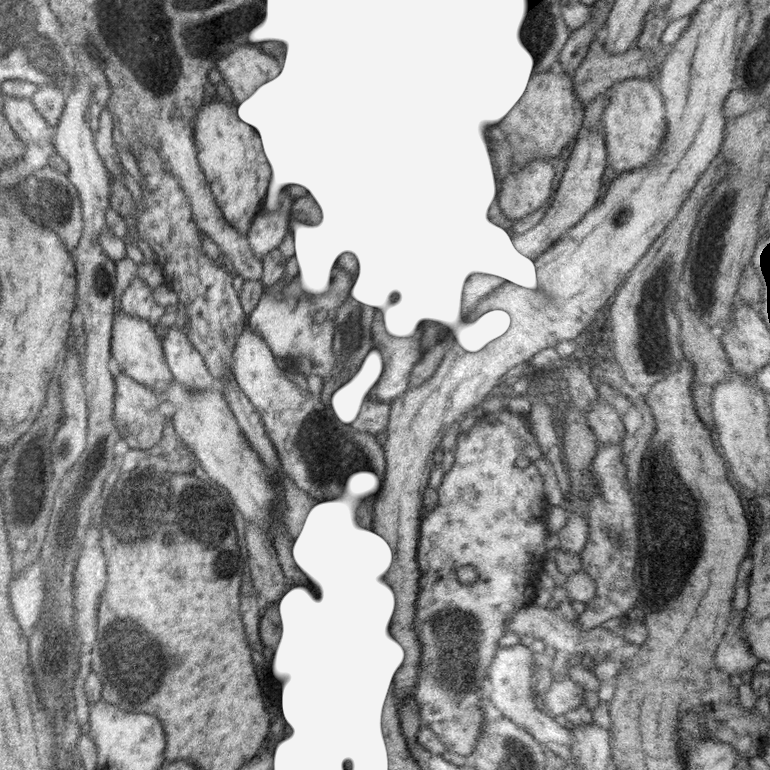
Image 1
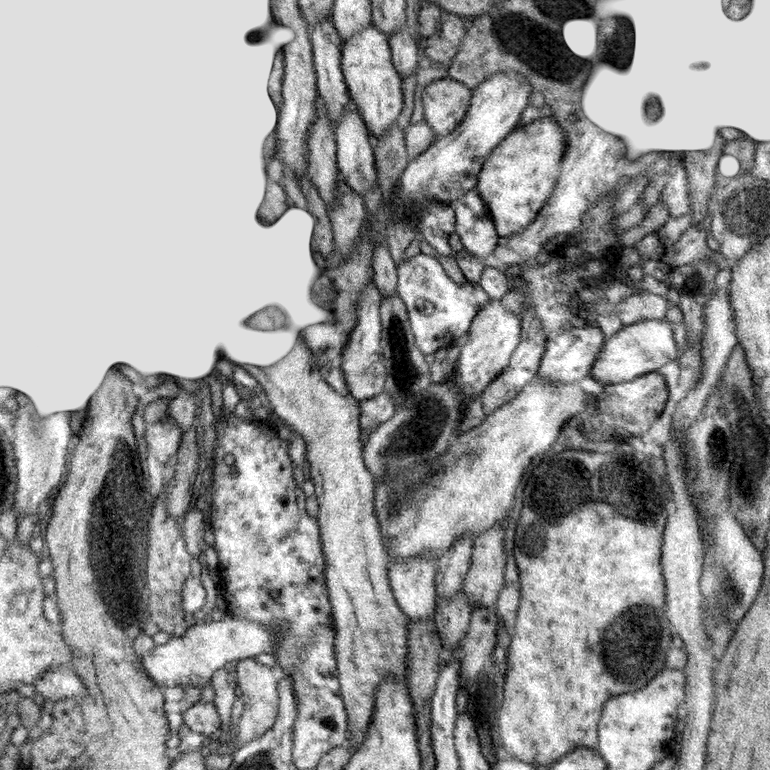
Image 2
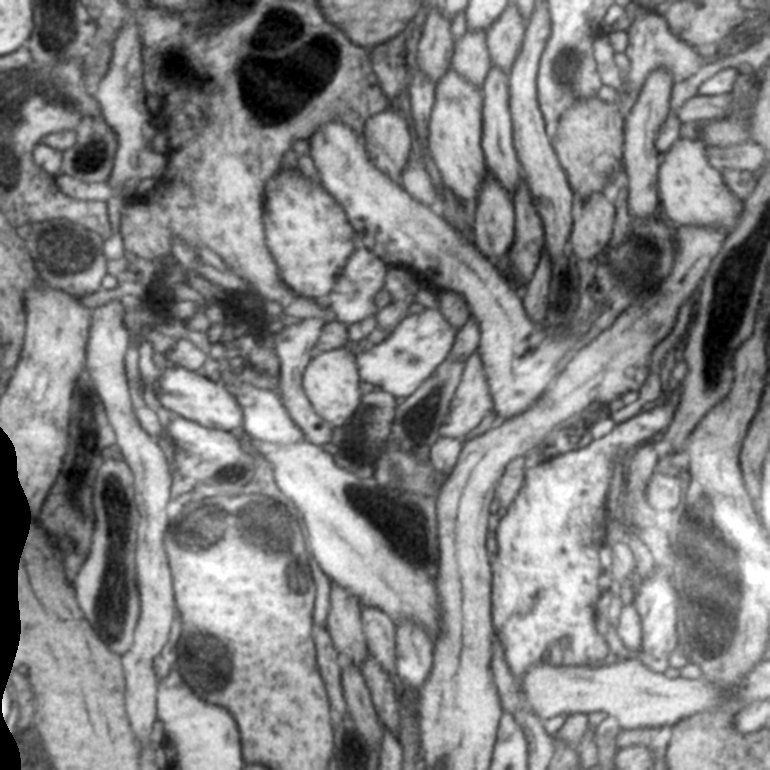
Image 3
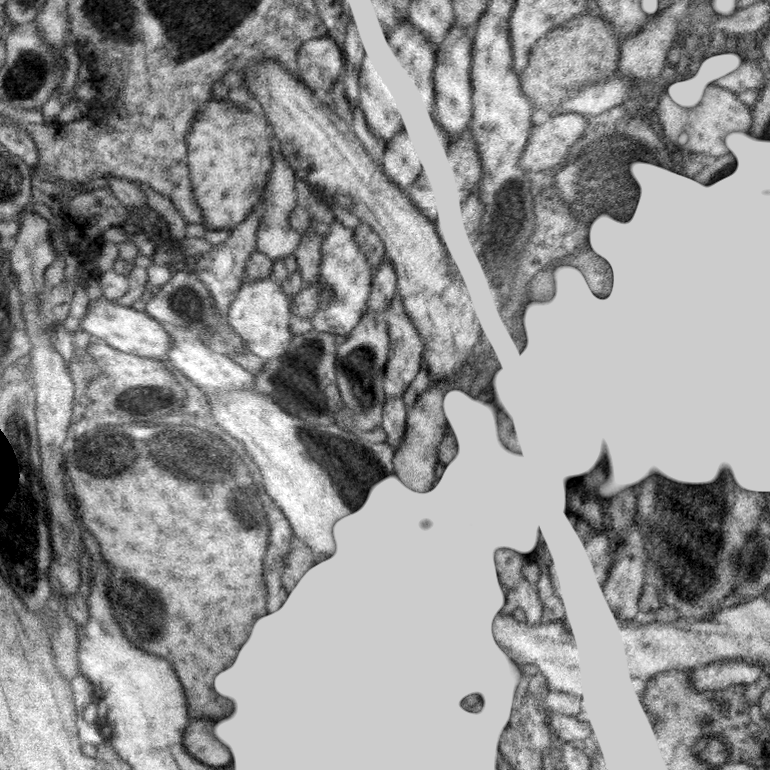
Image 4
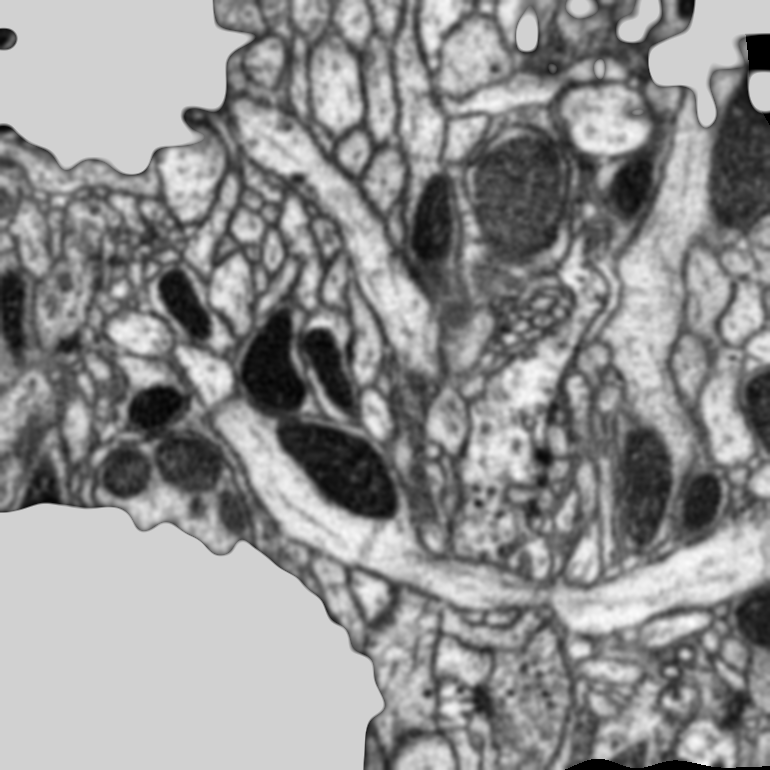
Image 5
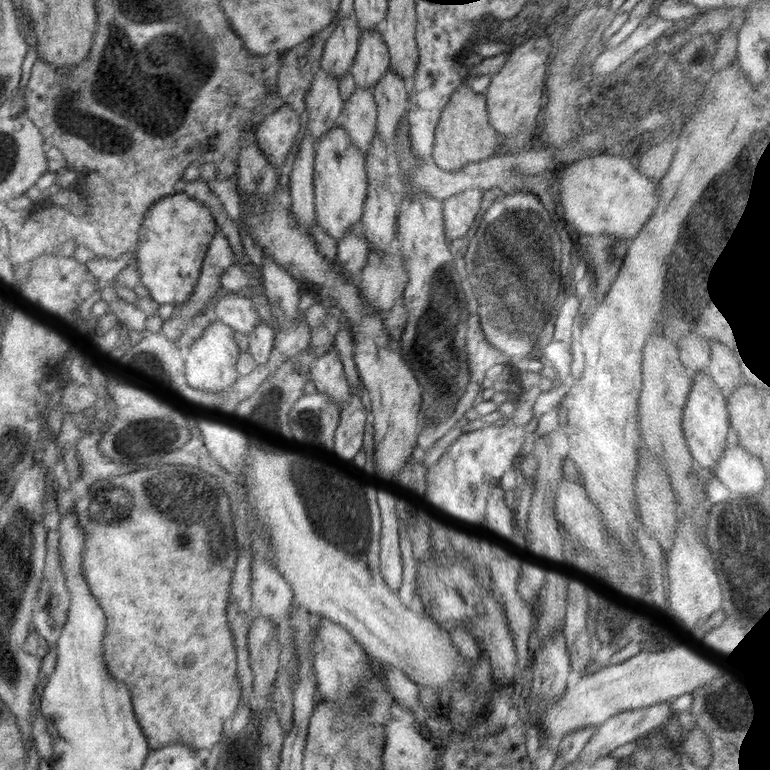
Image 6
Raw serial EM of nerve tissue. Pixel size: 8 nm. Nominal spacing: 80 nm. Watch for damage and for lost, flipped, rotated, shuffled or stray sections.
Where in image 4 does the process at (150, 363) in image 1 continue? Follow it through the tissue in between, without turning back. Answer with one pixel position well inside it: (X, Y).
(132, 331)

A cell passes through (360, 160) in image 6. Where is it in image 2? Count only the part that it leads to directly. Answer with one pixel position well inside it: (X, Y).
(372, 82)

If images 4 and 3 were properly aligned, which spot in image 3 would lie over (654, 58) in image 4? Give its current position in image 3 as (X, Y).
(652, 141)

